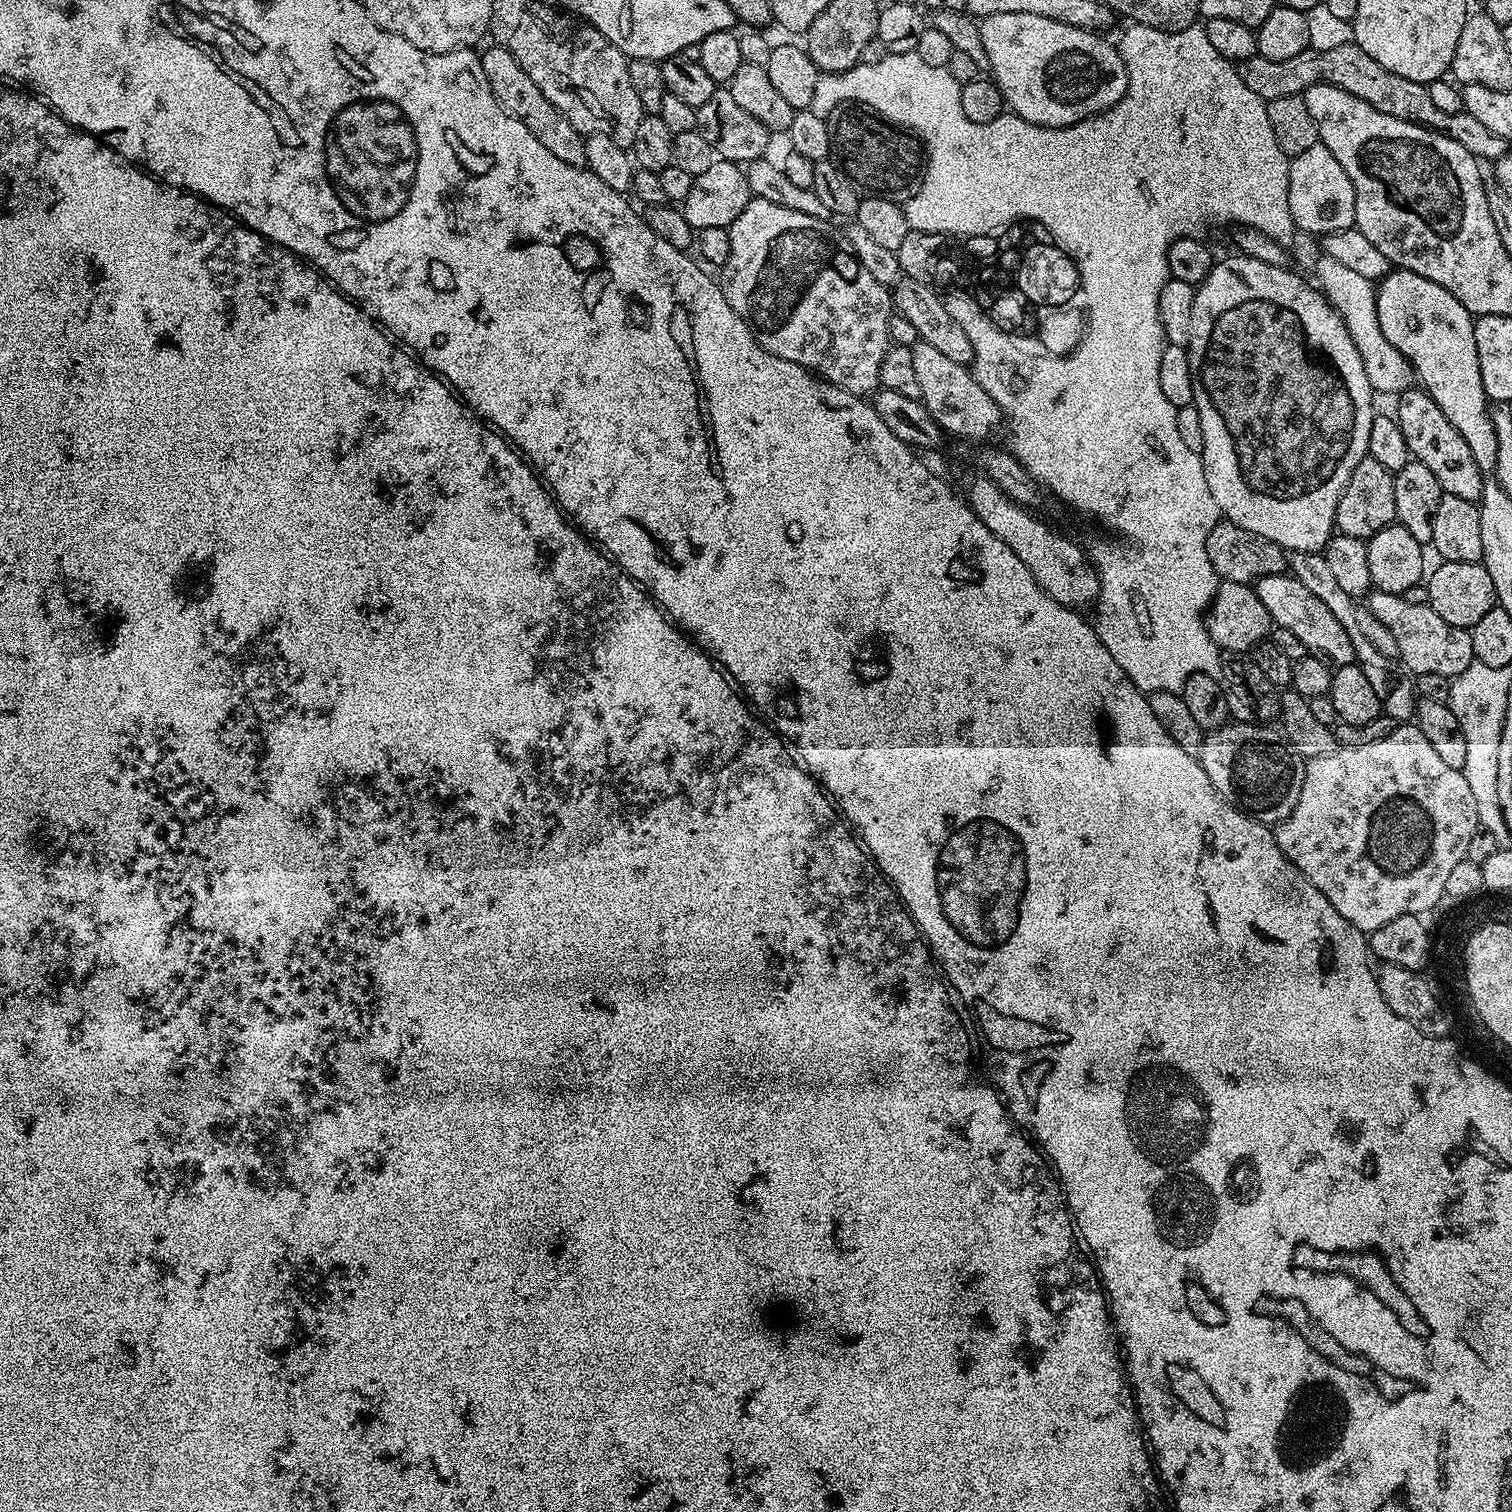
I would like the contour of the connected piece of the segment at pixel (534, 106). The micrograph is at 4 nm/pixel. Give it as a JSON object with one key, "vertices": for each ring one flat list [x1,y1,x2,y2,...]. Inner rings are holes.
{"vertices":[[491,47,483,49,480,61,482,70,486,70,486,82,490,82,494,98,498,98,503,108,511,116,518,118,518,122,522,122,522,126,526,126,526,130,530,130,530,134,534,134,534,138,538,138,538,142,542,142,542,146,550,150,550,154,554,154,554,158,566,162,569,166,585,167,585,137,578,130,574,130,574,126,570,126,570,122,553,106,550,98,546,98,546,94,542,94,538,86,534,86,534,78,530,78,530,74,526,74,526,70,518,66,507,48]]}

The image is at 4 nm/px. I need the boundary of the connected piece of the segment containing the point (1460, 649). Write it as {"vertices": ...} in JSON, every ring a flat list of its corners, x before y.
{"vertices":[[1373,591,1367,597,1366,603,1367,611,1372,612,1374,618,1378,618,1378,622,1382,622,1382,626,1390,630,1390,634,1394,634,1400,651,1399,663,1404,663,1412,674,1442,674,1454,678,1462,674,1466,666,1474,663,1471,631,1442,622,1442,618,1438,618,1438,614,1429,604,1406,602,1403,594,1395,596,1378,591]]}

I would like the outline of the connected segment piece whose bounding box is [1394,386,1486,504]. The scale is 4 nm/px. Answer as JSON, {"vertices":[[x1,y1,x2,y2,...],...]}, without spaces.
{"vertices":[[1423,387,1408,388,1399,393,1397,400,1400,401,1396,404,1394,418,1402,430,1402,438,1406,438,1411,459,1422,462,1422,466,1434,473,1444,494,1454,494,1454,498,1466,498,1466,502,1476,504,1484,489,1486,476,1480,471,1478,462,1474,462,1474,454,1470,454,1470,446,1466,446,1466,438,1462,438,1462,434,1450,426,1438,402,1434,402]]}

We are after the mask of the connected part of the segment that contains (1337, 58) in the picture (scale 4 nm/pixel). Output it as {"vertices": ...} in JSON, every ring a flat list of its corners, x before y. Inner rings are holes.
{"vertices":[[1354,42,1332,50,1309,47,1294,58,1286,58,1286,62,1270,62,1270,58,1257,54,1249,60,1239,61,1238,71,1240,80,1265,102,1274,98,1301,95,1315,84,1333,84,1346,90,1346,94,1354,94,1354,98,1362,98,1367,104,1374,106,1374,110,1382,110,1382,114,1390,114,1411,124,1430,128,1433,132,1441,132,1446,138,1454,138,1454,142,1466,146,1466,150,1470,150,1477,161,1495,162,1510,148,1509,141,1491,132,1487,126,1482,126,1482,122,1478,122,1478,118,1468,112,1446,114,1446,110,1438,110,1425,85,1410,82,1410,78,1402,78,1402,74,1386,70,1386,66,1374,62,1374,58,1370,58,1370,54,1366,54,1366,50,1362,50]]}

